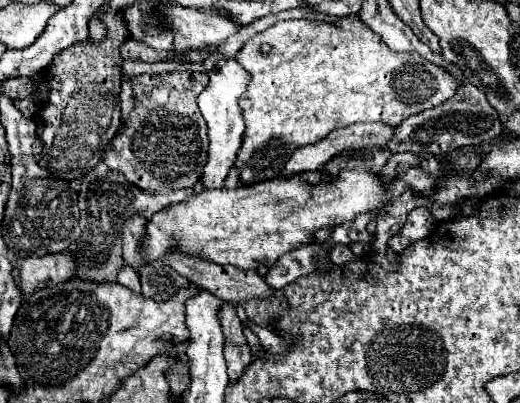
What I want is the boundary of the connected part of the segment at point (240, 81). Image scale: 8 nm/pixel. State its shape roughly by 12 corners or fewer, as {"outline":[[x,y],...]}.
{"outline":[[221,55],[203,61],[197,97],[209,151],[203,189],[223,189],[245,129],[237,99],[249,73]]}

